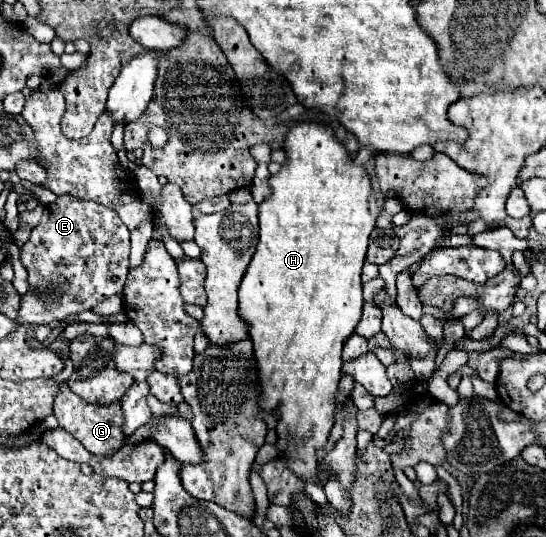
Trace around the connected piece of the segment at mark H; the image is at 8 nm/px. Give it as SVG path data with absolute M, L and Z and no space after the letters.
M300 122L286 134L286 162L276 176L270 176L272 196L258 206L260 242L256 254L242 278L238 292L238 310L248 324L254 344L258 378L262 380L262 410L280 412L278 454L290 464L296 476L306 480L306 496L326 506L322 486L314 484L316 452L326 444L334 426L338 382L342 378L342 346L354 332L362 316L362 264L368 238L380 212L372 192L370 178L362 166L356 166L346 148L334 140L334 132L316 122Z

